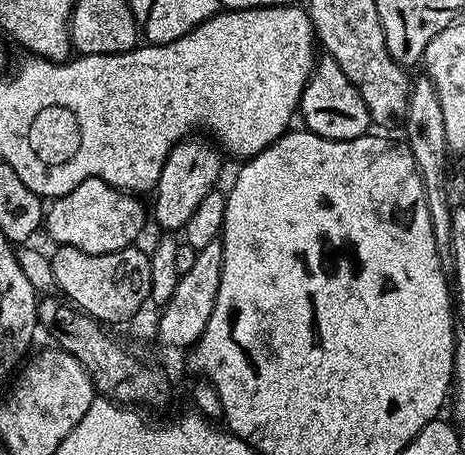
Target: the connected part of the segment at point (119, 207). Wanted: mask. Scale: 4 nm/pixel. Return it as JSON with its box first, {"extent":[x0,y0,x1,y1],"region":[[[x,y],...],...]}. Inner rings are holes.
{"extent":[45,179,149,253],"region":[[[86,179],[69,193],[54,200],[45,211],[45,235],[52,239],[52,244],[60,247],[73,247],[81,249],[81,253],[113,253],[132,246],[135,239],[143,231],[143,222],[149,219],[149,211],[143,208],[142,198],[136,197],[130,191],[119,191],[100,179]]]}

